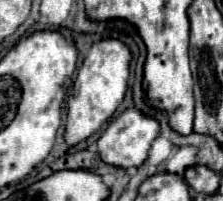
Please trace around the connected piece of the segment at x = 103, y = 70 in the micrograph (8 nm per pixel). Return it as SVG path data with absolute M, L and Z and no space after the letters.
M103 39L95 43L85 57L77 79L73 83L73 89L69 91L67 99L67 125L65 125L65 143L69 147L85 141L95 131L99 131L115 113L119 103L125 97L127 91L127 79L129 79L129 49L117 41L117 39Z

